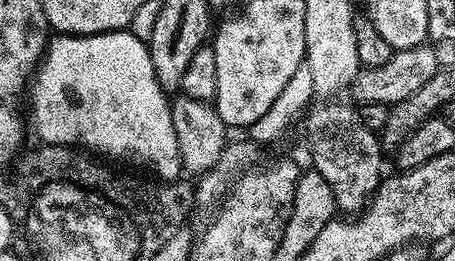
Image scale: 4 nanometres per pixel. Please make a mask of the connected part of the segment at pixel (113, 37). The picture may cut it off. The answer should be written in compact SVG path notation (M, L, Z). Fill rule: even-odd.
M128 31L115 33L86 33L84 35L57 35L45 46L45 56L37 66L31 84L27 89L27 117L33 120L33 129L41 136L40 140L46 145L68 145L81 151L88 151L101 159L114 157L117 161L130 161L133 165L150 165L161 176L162 182L175 181L182 176L181 156L179 155L179 139L175 139L175 123L171 119L171 101L166 90L161 88L159 79L155 75L155 67L151 67L151 55L146 42L141 41Z

